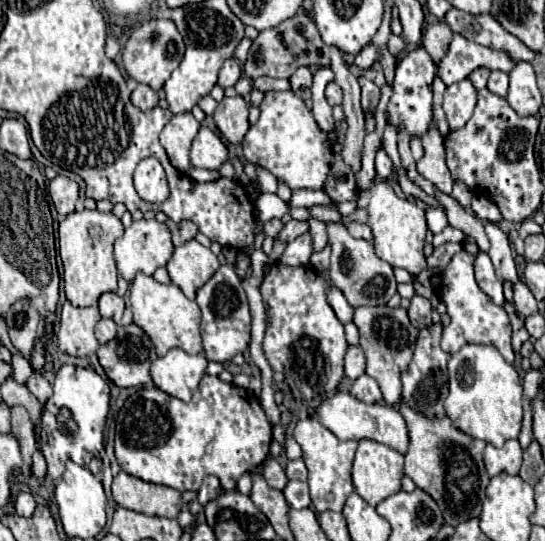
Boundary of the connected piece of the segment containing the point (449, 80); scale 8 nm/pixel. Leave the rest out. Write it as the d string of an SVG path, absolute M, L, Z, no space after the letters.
M454 34L450 42L450 50L442 58L438 66L438 74L446 86L468 78L476 68L502 70L512 72L516 62L510 58L506 50L492 50L488 46L480 46L476 42L466 40L460 34Z

